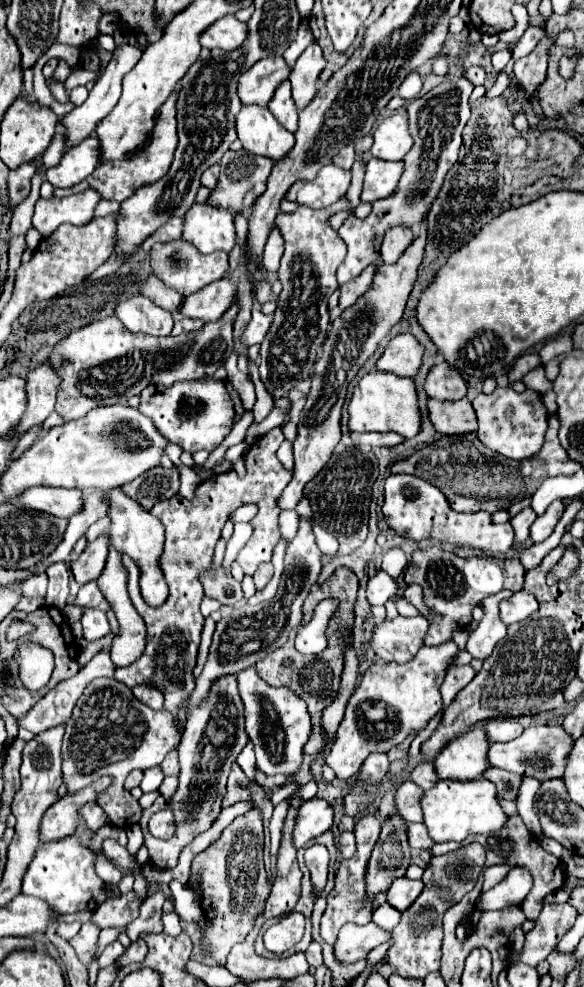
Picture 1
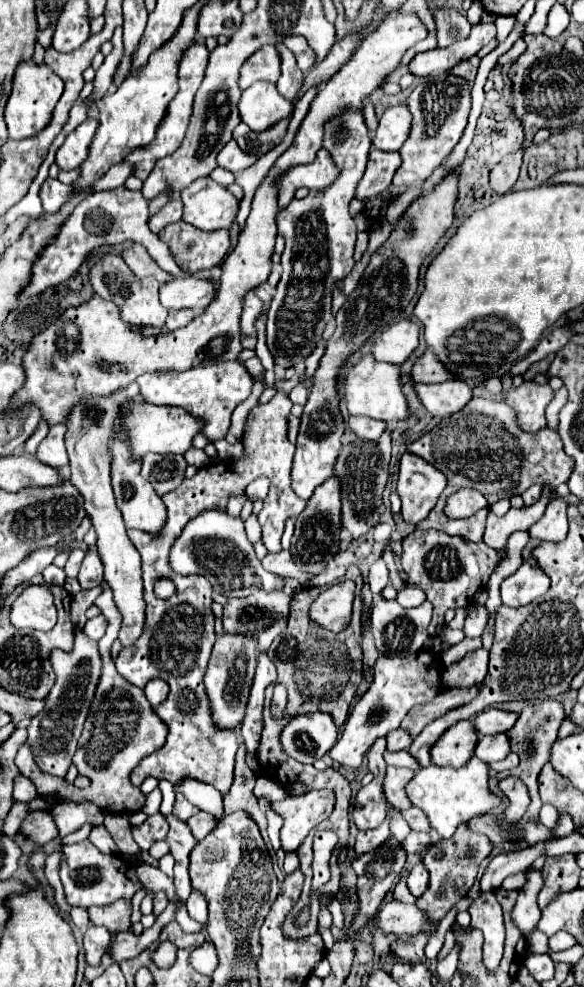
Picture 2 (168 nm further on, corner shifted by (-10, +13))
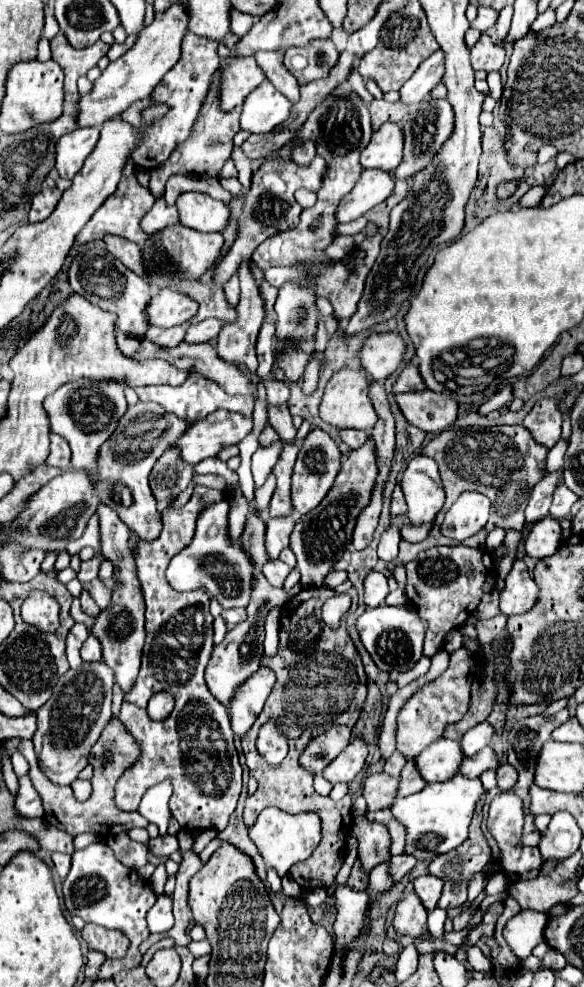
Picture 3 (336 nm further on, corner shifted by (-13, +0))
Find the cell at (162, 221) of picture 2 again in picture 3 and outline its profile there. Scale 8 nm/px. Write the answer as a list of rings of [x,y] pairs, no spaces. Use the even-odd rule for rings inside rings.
[[[163,198],[155,200],[155,206],[147,212],[147,216],[141,220],[141,228],[153,236],[157,232],[161,232],[167,226],[175,226],[179,224],[179,214],[177,214],[177,206],[167,206]]]

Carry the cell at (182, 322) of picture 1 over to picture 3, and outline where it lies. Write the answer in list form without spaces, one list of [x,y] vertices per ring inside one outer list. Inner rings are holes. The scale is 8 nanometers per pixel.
[[[151,326],[145,338],[155,340],[155,344],[159,346],[177,346],[185,338],[185,326],[171,326],[171,328]]]

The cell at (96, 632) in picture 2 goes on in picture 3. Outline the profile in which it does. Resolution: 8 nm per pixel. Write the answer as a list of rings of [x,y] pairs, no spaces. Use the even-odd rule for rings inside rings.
[[[93,634],[83,642],[81,658],[83,660],[101,660],[103,658],[103,654],[101,654],[101,642]]]

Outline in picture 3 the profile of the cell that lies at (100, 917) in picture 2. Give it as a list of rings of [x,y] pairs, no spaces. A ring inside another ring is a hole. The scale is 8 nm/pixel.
[[[85,924],[81,936],[89,948],[103,952],[107,958],[121,958],[129,948],[129,938],[121,930],[107,930],[97,924]]]

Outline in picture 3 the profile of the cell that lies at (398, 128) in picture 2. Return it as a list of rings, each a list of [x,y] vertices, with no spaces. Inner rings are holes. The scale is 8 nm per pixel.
[[[387,122],[373,132],[371,142],[361,152],[363,168],[381,168],[393,172],[403,158],[403,130],[399,124]]]

